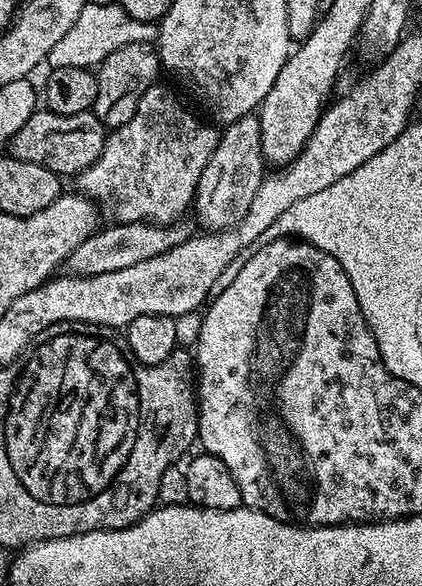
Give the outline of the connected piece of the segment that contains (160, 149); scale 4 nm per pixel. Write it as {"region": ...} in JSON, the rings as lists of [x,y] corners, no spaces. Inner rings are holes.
{"region":[[[154,84],[145,92],[134,117],[105,137],[98,160],[78,175],[79,189],[93,202],[112,202],[116,222],[181,221],[193,205],[202,168],[220,139],[215,125],[199,122],[160,85]]]}

